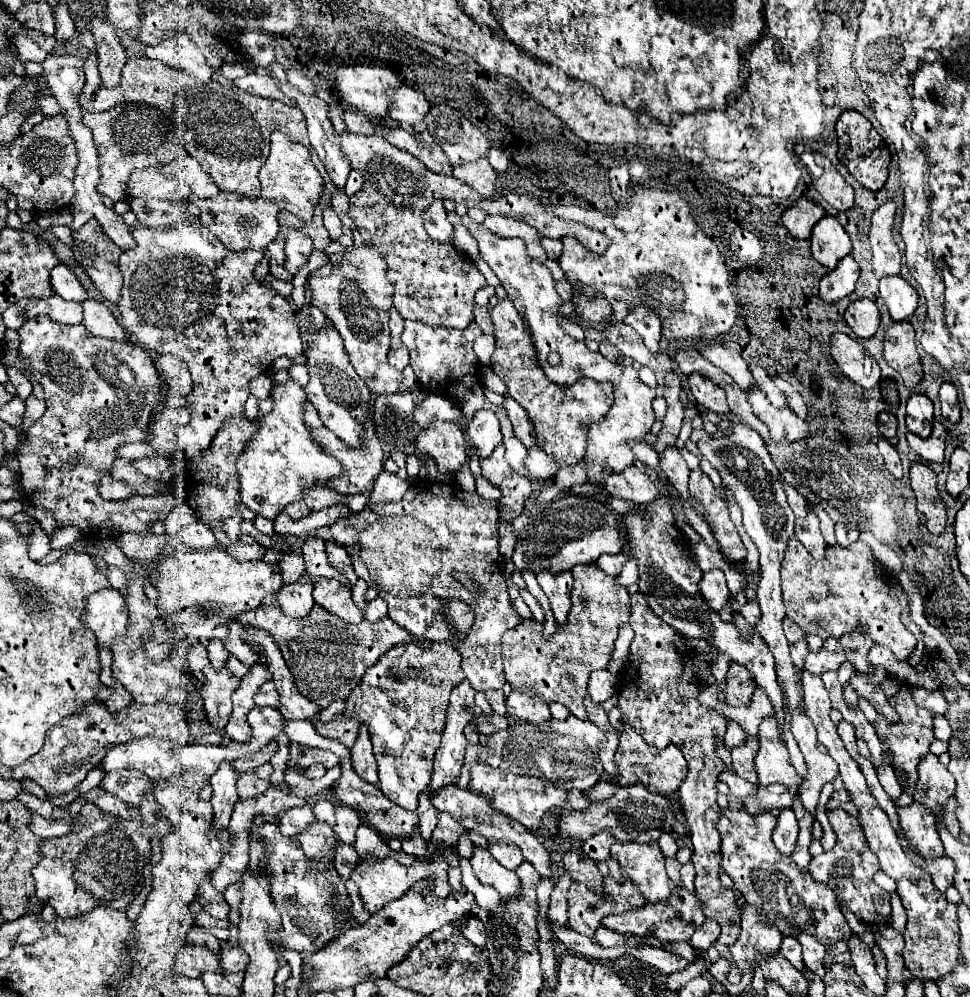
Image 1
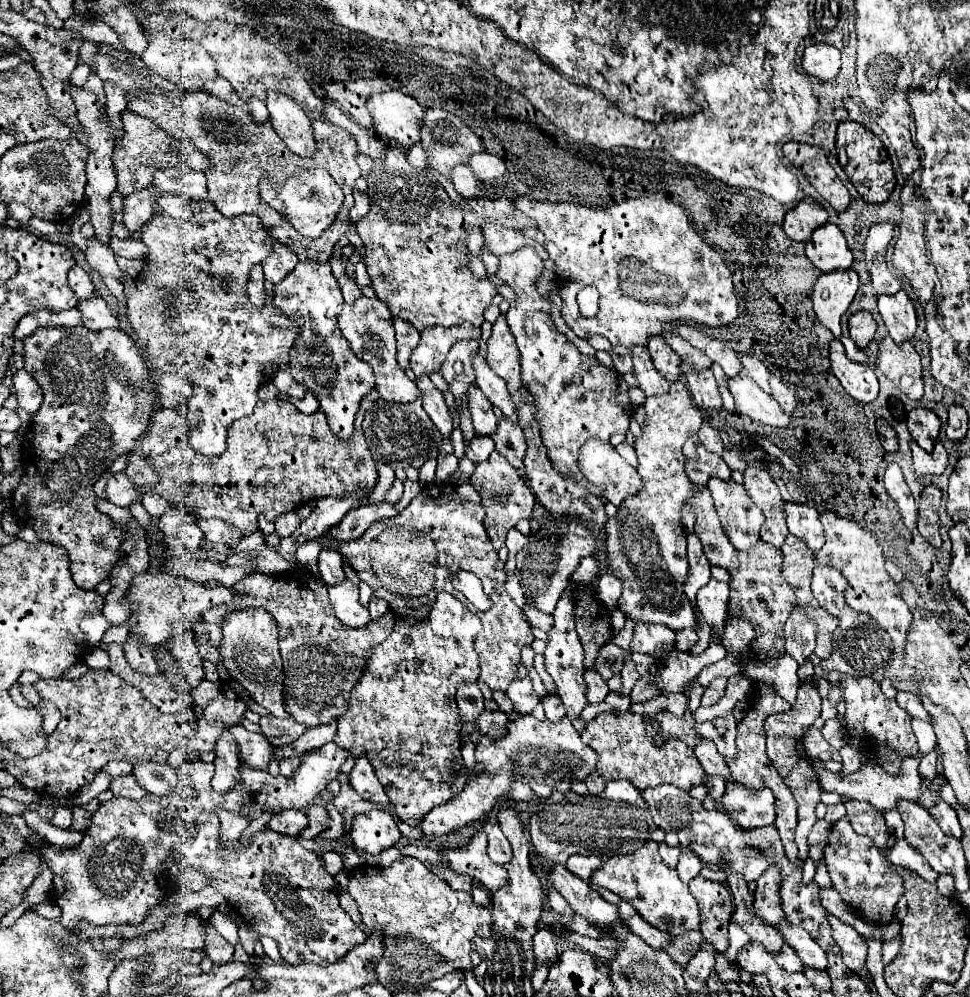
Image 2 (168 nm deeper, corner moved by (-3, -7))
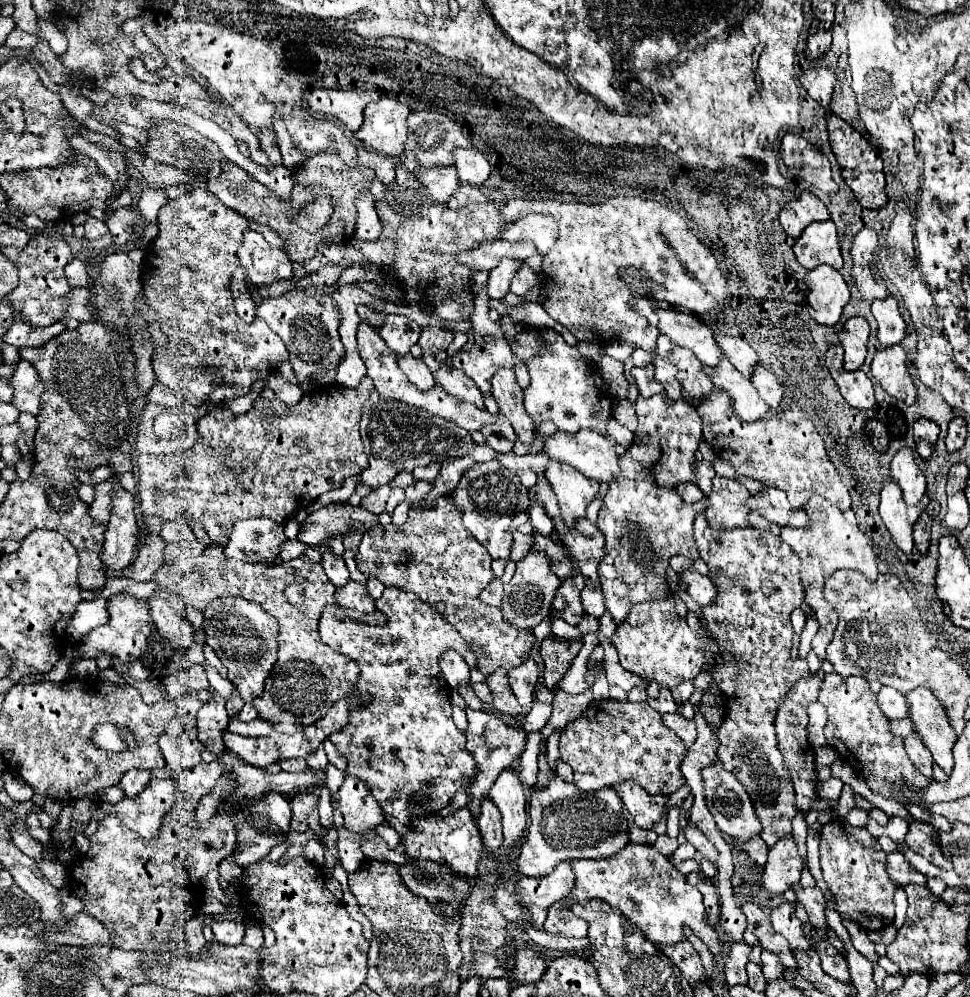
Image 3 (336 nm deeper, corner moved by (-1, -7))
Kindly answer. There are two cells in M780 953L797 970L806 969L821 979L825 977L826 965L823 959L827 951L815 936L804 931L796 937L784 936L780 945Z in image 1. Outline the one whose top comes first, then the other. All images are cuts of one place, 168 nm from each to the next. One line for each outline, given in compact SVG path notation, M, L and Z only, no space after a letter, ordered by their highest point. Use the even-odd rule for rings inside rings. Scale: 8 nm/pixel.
M804 931L797 934L796 938L802 947L804 969L823 979L826 974L826 965L823 963L827 954L825 946L815 936Z
M784 936L780 945L780 953L785 956L786 960L789 960L790 964L797 968L797 970L803 971L804 961L802 955L801 944L794 936Z

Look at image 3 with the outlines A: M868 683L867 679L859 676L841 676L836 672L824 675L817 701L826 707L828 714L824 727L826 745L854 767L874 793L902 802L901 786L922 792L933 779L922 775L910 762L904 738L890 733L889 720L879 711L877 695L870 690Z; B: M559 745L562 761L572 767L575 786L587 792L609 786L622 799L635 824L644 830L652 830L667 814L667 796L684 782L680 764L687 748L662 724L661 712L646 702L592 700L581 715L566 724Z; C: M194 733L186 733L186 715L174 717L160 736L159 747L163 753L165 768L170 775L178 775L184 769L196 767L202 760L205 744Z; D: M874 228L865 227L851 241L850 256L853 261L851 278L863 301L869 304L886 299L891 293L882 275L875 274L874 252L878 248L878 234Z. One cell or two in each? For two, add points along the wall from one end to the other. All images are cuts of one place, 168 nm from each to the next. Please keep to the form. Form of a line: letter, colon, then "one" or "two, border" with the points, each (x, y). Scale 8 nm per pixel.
A: one
B: two, border (609, 786), (613, 782), (622, 779), (633, 780), (651, 794), (663, 794), (666, 796)
C: one
D: one

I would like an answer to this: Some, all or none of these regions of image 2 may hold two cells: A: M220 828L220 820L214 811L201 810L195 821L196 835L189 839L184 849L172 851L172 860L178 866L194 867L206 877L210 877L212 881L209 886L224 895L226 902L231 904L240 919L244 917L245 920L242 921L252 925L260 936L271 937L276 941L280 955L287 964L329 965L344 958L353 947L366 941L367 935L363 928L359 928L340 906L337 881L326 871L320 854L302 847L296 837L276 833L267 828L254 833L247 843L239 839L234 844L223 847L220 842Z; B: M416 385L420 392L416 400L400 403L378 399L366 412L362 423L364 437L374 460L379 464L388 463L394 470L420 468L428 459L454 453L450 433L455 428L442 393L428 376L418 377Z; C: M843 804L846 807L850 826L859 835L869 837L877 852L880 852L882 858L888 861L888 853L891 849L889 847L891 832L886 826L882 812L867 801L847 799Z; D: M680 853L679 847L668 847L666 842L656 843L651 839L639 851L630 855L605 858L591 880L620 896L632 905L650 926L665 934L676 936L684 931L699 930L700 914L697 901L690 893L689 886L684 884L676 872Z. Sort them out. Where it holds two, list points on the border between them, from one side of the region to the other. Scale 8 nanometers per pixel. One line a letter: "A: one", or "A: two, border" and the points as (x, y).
A: one
B: two, border (420, 395), (423, 410), (440, 434), (440, 443), (437, 448), (439, 454)
C: one
D: two, border (659, 843), (658, 851), (661, 859), (675, 870)

